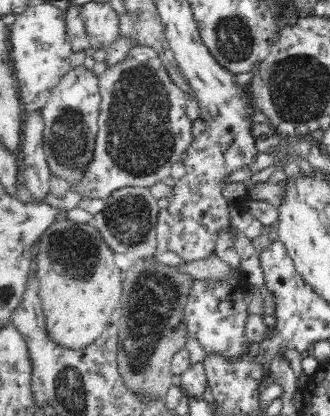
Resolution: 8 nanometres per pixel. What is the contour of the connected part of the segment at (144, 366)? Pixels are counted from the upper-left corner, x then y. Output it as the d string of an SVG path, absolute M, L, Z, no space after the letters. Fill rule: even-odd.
M148 256L144 259L124 262L124 275L126 279L123 282L123 292L119 301L121 318L117 322L119 328L118 370L125 379L126 386L132 390L138 390L138 395L142 396L142 399L164 398L172 385L172 359L190 341L184 307L190 297L192 285L198 280L190 272L178 271L176 265L164 265Z

